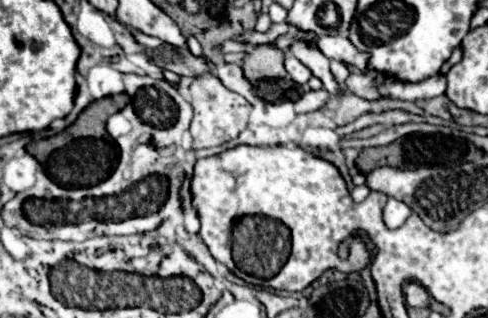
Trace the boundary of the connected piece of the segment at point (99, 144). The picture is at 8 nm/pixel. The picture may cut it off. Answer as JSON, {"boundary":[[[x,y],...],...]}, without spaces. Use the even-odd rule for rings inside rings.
{"boundary":[[[127,93],[93,101],[77,117],[77,121],[61,133],[61,139],[65,139],[65,143],[61,147],[55,147],[43,165],[55,183],[59,183],[61,187],[89,187],[111,177],[119,163],[119,149],[117,143],[107,135],[105,123],[109,115],[121,111],[129,101],[131,97]]]}

